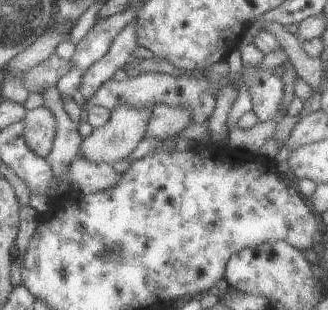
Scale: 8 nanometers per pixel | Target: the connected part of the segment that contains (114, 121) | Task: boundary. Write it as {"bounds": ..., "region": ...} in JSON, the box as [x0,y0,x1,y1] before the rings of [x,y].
{"bounds":[78,106,151,164],"region":[[[120,106],[110,111],[107,124],[92,130],[81,142],[78,155],[93,164],[123,160],[141,142],[151,110]]]}

